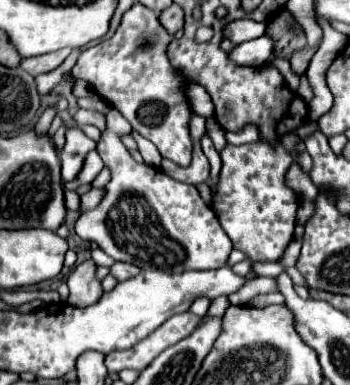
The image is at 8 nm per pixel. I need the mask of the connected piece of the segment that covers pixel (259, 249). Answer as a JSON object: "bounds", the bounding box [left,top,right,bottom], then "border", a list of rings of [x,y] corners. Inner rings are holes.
{"bounds":[212,141,298,261],"border":[[[256,141],[246,145],[226,145],[220,153],[222,169],[212,195],[212,211],[222,229],[234,243],[234,249],[244,251],[252,261],[278,261],[292,241],[296,225],[298,197],[284,183],[284,175],[292,165],[292,155],[282,145],[270,147]]]}

